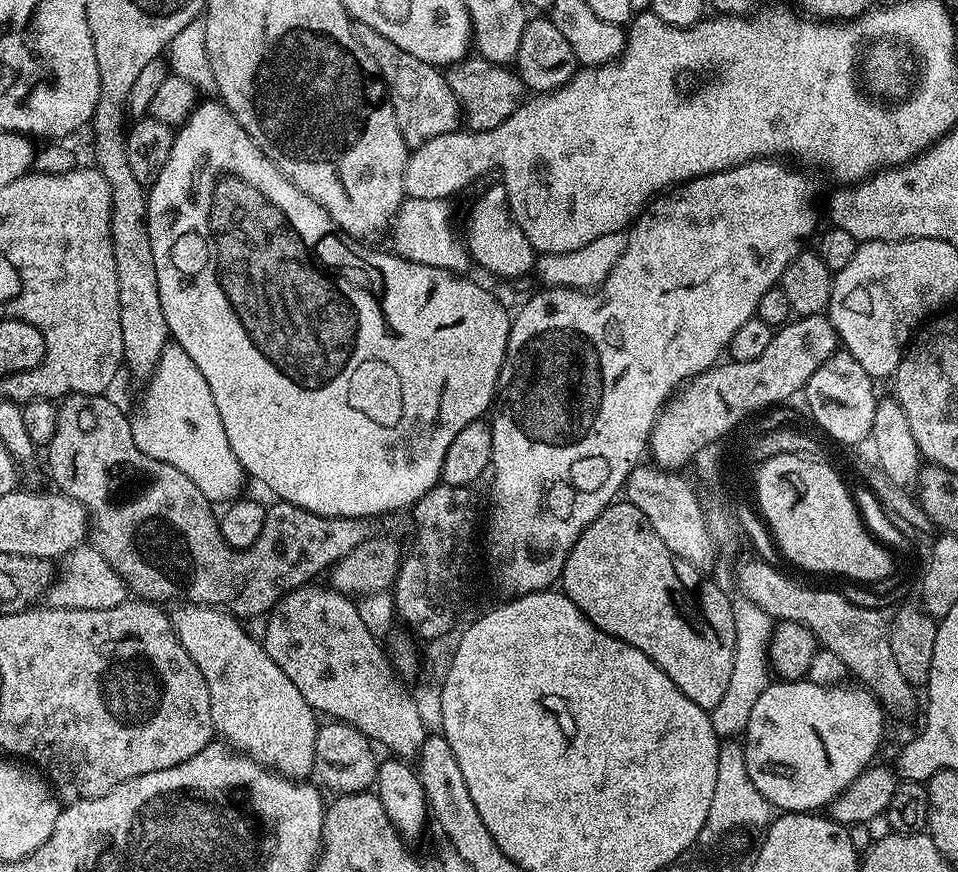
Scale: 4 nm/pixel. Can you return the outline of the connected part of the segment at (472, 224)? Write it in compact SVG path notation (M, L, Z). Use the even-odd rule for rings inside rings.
M502 184L486 189L470 210L468 230L464 233L469 257L486 271L502 278L518 278L528 273L536 264L536 251L513 218L508 195Z

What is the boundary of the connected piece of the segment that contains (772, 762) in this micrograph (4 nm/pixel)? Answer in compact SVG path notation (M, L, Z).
M809 680L772 682L758 697L750 711L749 724L742 733L747 773L773 809L781 813L827 809L877 759L876 751L884 740L885 705L864 686L844 688L843 683L824 688Z

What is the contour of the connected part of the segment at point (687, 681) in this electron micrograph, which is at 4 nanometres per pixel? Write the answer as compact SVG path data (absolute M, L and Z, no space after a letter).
M613 502L570 550L562 591L594 626L642 650L690 702L711 710L725 697L733 673L734 610L730 597L704 576L654 534L638 506Z

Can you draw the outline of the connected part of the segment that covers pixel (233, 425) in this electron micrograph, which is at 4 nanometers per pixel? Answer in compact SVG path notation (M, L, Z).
M213 98L205 102L197 103L196 109L188 115L187 120L179 125L178 131L172 137L172 149L170 158L166 158L166 166L162 166L162 174L147 189L148 197L148 233L150 234L150 250L154 250L154 267L158 270L158 298L162 298L162 314L166 314L166 326L168 335L186 354L190 354L194 366L202 370L202 378L206 378L206 386L210 386L210 394L214 394L214 406L218 406L218 414L222 418L222 427L226 430L226 439L230 442L230 450L234 450L234 458L243 466L245 473L256 480L261 480L270 491L276 495L277 501L285 504L293 504L307 512L313 512L319 516L345 516L351 520L369 518L368 516L384 516L387 512L396 512L399 508L411 509L419 502L431 488L440 483L440 471L442 470L442 458L446 458L446 450L450 450L450 442L470 422L481 419L493 407L500 382L502 362L506 358L506 346L510 338L510 326L512 316L504 309L504 304L492 292L487 292L480 284L475 284L464 274L457 274L450 270L442 270L438 266L422 266L418 262L410 262L406 258L396 255L391 250L379 252L367 243L355 240L353 236L347 236L340 227L326 214L326 210L318 202L314 202L294 182L290 182L266 158L266 154L251 140L242 130L239 122L232 117L232 111L219 99Z

